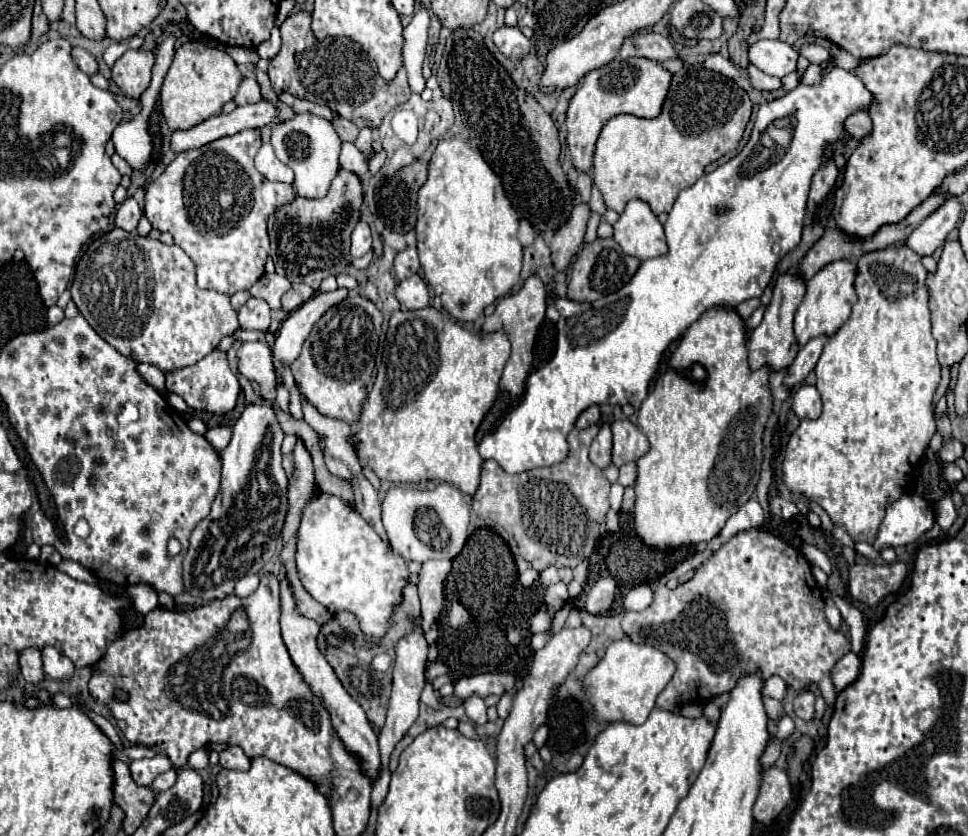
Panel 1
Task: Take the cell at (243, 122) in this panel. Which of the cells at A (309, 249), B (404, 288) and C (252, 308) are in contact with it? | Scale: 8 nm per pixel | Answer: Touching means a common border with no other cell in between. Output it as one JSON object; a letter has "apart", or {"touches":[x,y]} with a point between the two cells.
{"A":"apart","B":"apart","C":"apart"}

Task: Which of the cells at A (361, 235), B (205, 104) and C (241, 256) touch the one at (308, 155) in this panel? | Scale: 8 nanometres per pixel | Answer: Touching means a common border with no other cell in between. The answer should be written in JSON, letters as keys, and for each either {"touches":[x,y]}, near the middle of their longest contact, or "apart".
{"A":"apart","B":"apart","C":{"touches":[294,189]}}

